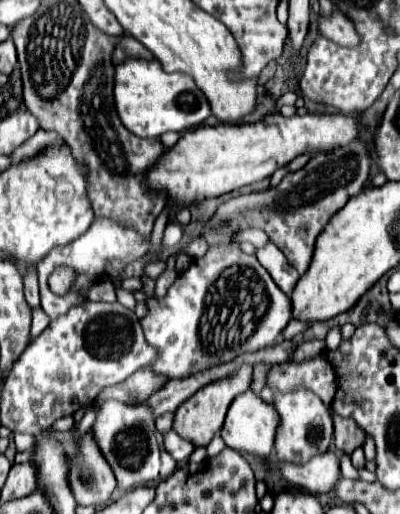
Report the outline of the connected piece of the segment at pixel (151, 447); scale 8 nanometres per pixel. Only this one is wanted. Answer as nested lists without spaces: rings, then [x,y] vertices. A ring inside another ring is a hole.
[[[107,401],[97,411],[97,421],[91,427],[105,459],[109,461],[119,489],[129,491],[137,485],[155,483],[161,479],[161,451],[163,451],[163,437],[155,429],[155,415],[147,409],[147,405],[127,405],[121,401]],[[143,421],[143,431],[141,431]]]

